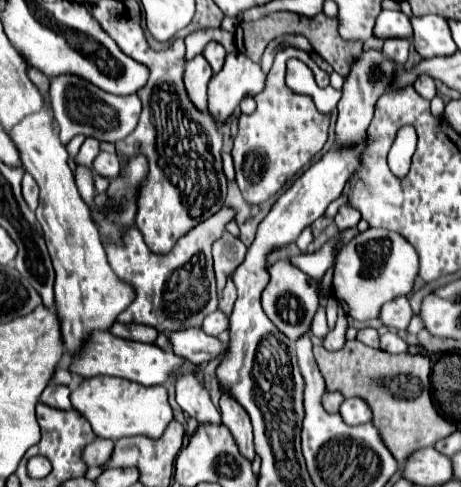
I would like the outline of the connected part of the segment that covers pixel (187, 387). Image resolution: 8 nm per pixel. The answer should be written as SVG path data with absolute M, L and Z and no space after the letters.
M182 373L174 377L174 389L176 389L176 401L192 415L198 423L220 423L220 413L212 405L208 391L198 383L198 379L192 373Z

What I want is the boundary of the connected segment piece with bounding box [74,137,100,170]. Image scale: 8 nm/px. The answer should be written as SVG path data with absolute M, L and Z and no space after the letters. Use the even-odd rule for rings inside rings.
M90 137L90 139L86 139L86 141L84 141L80 147L80 153L74 157L76 164L88 167L93 170L93 161L100 152L99 145L99 141L92 139L92 137ZM90 145L94 145L96 149L90 149Z

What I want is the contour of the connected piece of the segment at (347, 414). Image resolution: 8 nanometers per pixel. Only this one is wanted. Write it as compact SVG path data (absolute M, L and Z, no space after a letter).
M352 397L340 405L340 417L348 425L362 425L362 423L368 423L372 419L372 411L366 405L366 401Z

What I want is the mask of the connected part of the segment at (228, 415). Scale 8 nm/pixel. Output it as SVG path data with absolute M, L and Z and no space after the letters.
M222 395L220 413L222 413L222 423L230 429L242 457L254 461L256 453L252 445L252 423L248 419L248 413L230 395Z

